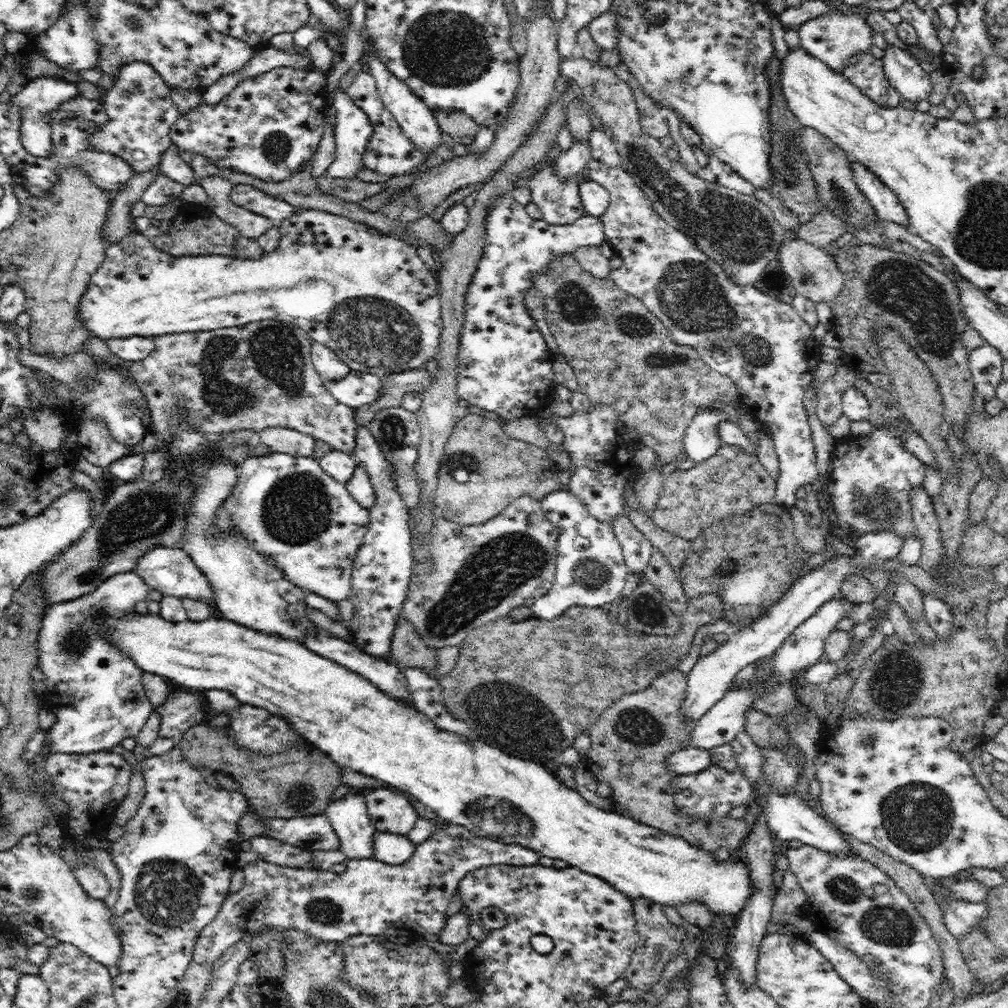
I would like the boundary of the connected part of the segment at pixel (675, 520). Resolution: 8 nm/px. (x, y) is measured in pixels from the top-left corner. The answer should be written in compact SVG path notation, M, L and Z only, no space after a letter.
M722 445L716 454L708 460L683 470L676 469L667 475L664 486L660 488L660 497L656 509L648 516L656 526L660 526L674 535L693 541L706 527L718 523L724 517L735 517L746 514L756 506L773 503L775 498L776 480L764 469L756 454L746 452L740 446Z

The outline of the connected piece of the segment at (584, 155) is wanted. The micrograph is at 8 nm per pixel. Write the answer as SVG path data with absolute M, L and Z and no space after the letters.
M574 140L568 150L562 151L554 165L554 172L557 178L568 182L576 178L580 172L584 172L591 158L591 148L588 142Z

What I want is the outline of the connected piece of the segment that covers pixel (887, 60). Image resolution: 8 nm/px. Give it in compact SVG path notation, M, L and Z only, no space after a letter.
M888 45L884 51L881 59L885 77L899 95L915 103L927 100L933 85L929 73L920 66L920 61L902 47Z

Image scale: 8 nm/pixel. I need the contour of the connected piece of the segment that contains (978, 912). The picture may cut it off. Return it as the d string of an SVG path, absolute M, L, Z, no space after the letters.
M926 878L927 884L933 890L935 898L939 898L941 910L944 914L944 923L950 933L956 938L964 936L978 922L986 920L988 907L983 902L961 902L960 899L952 898L947 890L941 886L938 879Z

